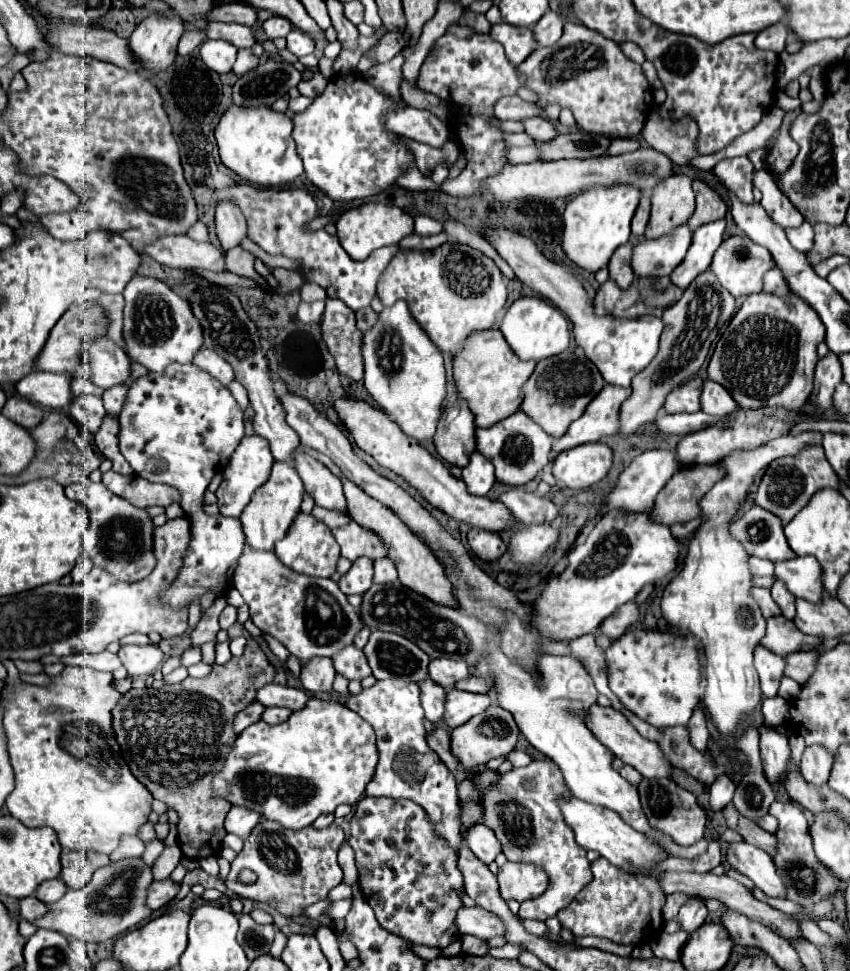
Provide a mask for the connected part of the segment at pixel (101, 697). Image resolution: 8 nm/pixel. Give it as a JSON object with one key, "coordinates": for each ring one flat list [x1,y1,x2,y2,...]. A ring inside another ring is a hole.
{"coordinates":[[65,667,61,675,53,677,53,685,35,687,21,683,5,701,3,727,7,735,7,751,15,773,15,789,5,805,9,815,19,819,25,827,51,827,61,847,75,851,97,851,111,855,125,835,137,835,151,813,153,795,139,783,123,761,119,743,111,729,111,709,121,693,113,689,113,675,85,669],[69,751,83,751,81,757]]}

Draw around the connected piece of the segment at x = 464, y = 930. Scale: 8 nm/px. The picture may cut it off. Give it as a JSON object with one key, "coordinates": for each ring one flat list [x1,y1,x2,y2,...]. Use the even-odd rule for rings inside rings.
{"coordinates":[[461,907,455,915,455,925,459,925,461,935,475,935,481,939,503,935,503,923,499,917,481,907]]}

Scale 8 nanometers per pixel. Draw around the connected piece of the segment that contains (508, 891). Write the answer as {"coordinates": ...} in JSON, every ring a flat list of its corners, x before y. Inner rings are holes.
{"coordinates":[[505,863,499,873,499,891,503,899,527,901,539,897,547,889,547,873,537,865,527,863]]}

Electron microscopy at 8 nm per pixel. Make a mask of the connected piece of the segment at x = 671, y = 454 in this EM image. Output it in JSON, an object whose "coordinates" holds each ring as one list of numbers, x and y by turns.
{"coordinates":[[657,449,657,451,645,451,641,455,637,455,631,465,619,475,613,491,609,493,609,503,605,507,605,511,611,509,627,509,627,511,643,511,655,505,655,497,657,493,665,487,665,483,673,477,673,473,679,469,675,451,669,449]]}

